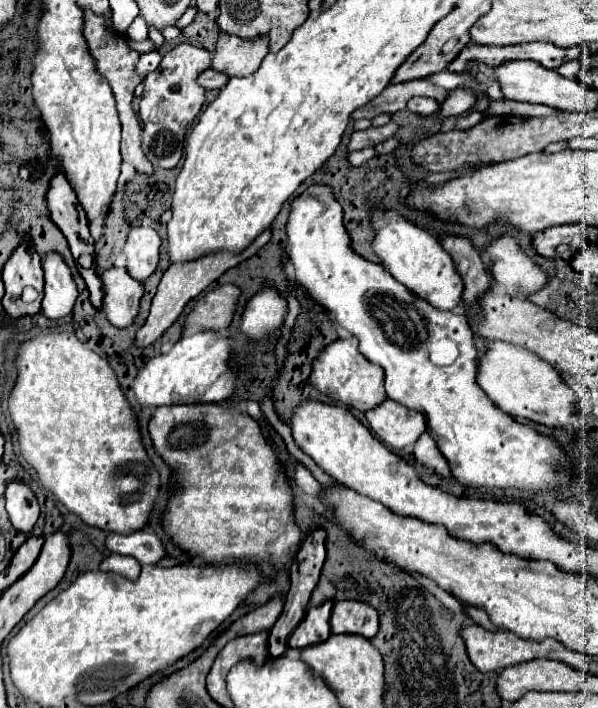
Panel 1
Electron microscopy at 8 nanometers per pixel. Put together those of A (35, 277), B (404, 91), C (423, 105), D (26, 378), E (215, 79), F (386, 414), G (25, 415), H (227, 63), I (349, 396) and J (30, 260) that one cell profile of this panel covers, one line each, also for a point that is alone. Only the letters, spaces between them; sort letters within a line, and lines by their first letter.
A J
B
C
D G
E
F
H
I

